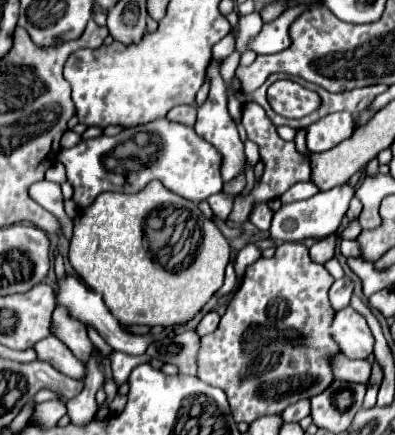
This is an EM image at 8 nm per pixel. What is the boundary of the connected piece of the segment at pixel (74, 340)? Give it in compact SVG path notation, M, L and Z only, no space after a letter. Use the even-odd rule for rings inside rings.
M56 306L52 314L52 334L60 338L82 364L86 364L96 350L94 344L88 340L86 324L72 318L68 310L64 310L64 306Z

